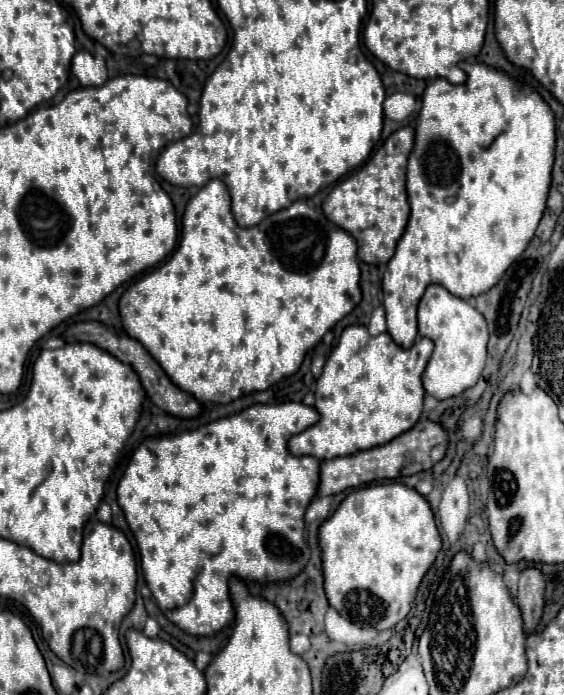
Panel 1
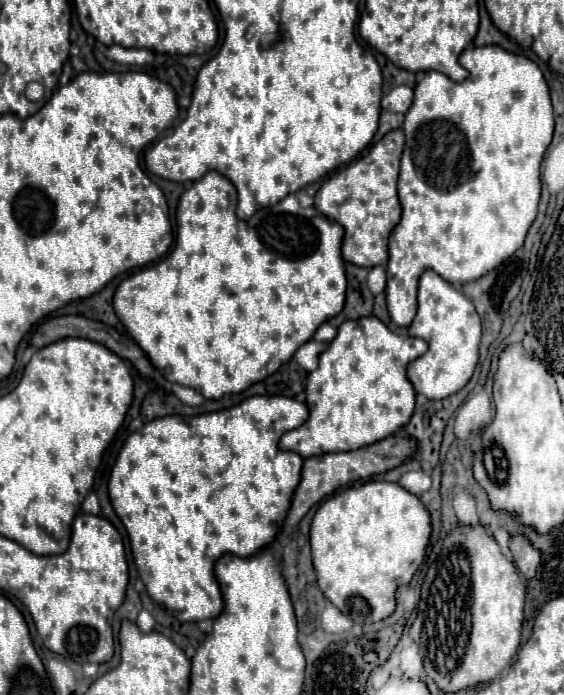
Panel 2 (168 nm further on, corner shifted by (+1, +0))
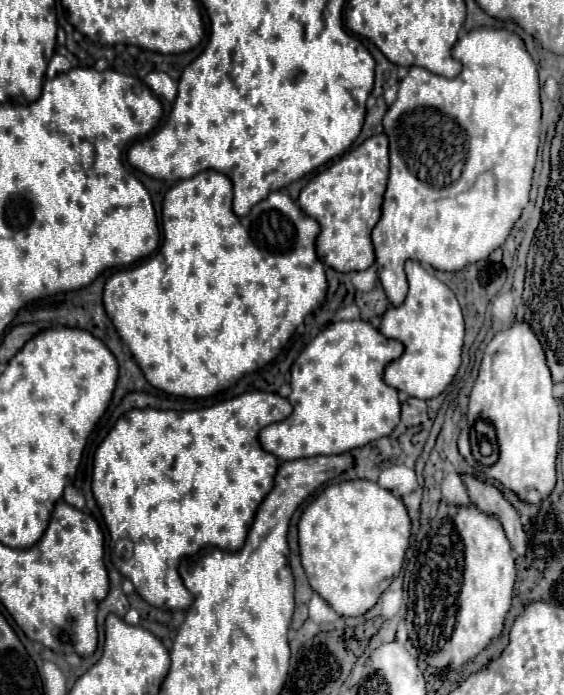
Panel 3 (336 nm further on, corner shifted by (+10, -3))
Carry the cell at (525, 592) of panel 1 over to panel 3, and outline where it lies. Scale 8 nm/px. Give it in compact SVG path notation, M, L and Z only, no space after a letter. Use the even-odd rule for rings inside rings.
M460 474L460 478L466 484L472 502L482 512L498 514L498 518L500 518L500 522L504 526L506 538L512 544L512 550L518 556L522 556L526 552L526 536L524 536L524 530L522 530L522 524L520 524L520 516L514 510L514 506L510 504L510 500L506 500L504 494L496 486L492 486L488 482L482 482L482 480L478 480L478 478L470 476L470 474Z

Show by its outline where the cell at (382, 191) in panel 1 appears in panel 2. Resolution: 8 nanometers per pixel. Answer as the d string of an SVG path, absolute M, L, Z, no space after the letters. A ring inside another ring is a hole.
M401 129L389 131L377 145L369 149L363 157L349 163L343 171L335 173L323 183L315 195L315 209L325 217L337 221L345 229L343 237L343 259L359 267L387 265L389 251L387 243L391 231L401 219L401 203L397 197L397 177L399 161L403 153L405 137Z

